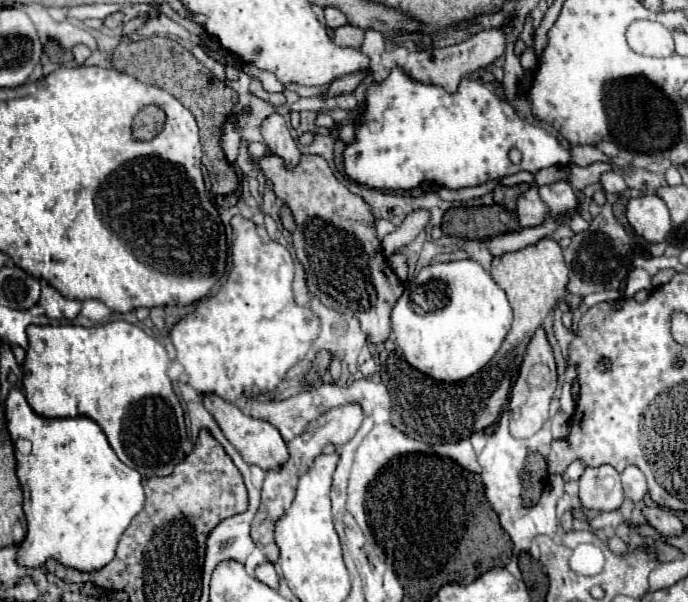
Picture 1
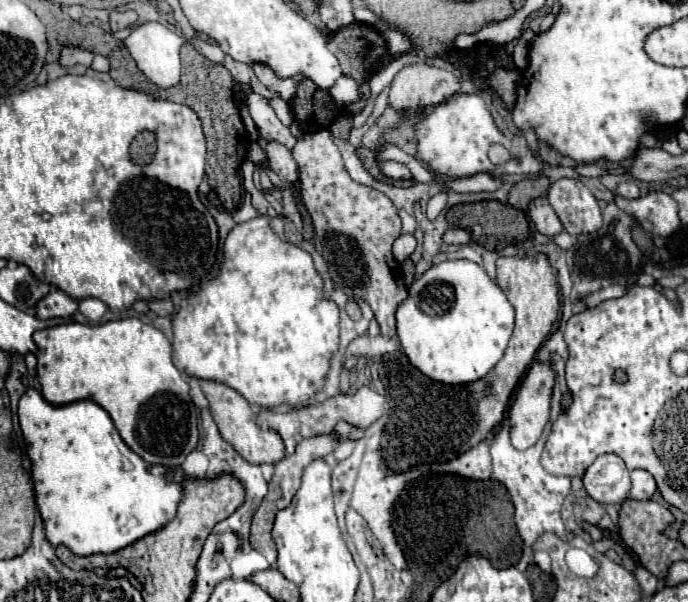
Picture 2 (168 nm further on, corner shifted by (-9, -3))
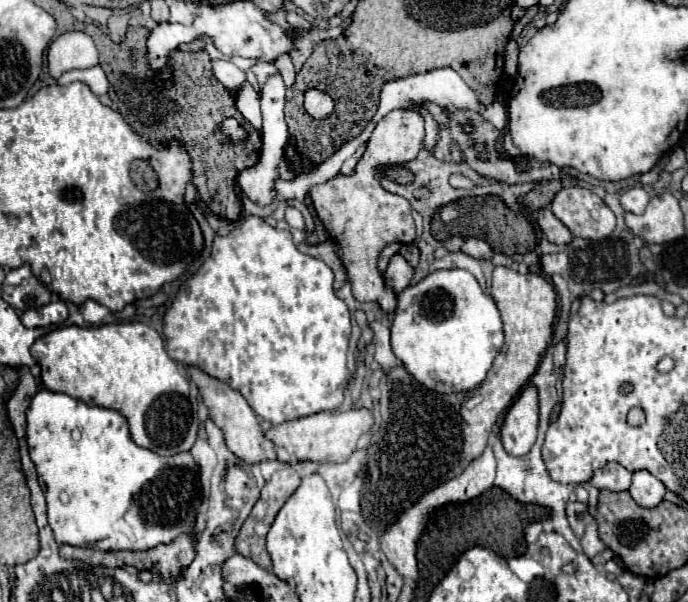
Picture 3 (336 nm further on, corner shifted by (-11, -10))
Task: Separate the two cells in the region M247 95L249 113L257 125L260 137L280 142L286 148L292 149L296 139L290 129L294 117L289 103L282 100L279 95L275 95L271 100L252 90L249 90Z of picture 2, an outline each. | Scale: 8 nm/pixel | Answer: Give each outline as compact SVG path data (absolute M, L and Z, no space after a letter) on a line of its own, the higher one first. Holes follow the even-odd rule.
M249 90L247 95L249 113L257 125L260 137L268 141L280 142L286 148L292 149L295 146L296 139L293 137L290 127L285 126L279 120L271 108L270 100L252 90Z
M275 95L273 99L270 100L271 108L275 111L279 120L285 124L285 126L290 127L290 124L294 121L293 113L289 107L289 103L282 100L279 95Z

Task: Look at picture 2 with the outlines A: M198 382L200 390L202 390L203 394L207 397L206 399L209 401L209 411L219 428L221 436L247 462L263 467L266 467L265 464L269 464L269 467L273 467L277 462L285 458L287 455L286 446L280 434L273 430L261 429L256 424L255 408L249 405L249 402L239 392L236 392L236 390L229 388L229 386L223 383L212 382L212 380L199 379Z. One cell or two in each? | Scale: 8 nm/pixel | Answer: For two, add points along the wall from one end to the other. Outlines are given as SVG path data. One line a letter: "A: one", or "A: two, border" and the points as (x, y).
A: one

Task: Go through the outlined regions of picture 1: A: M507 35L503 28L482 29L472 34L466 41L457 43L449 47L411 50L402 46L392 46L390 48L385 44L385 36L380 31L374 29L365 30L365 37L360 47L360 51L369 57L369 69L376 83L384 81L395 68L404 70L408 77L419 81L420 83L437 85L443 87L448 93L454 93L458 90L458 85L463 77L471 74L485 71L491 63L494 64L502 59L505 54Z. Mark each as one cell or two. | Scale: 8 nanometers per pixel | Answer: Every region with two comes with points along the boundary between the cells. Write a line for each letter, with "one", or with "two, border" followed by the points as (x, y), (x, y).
A: one

